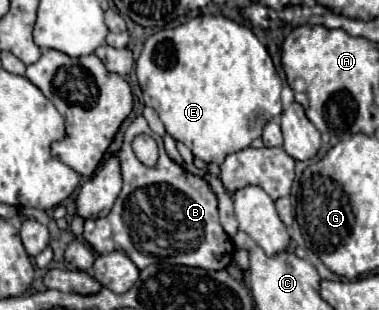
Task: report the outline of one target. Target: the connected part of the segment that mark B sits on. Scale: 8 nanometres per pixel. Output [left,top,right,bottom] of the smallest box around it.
[83,115,235,271]

